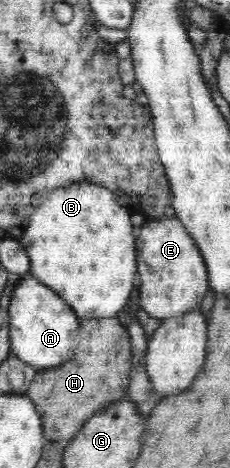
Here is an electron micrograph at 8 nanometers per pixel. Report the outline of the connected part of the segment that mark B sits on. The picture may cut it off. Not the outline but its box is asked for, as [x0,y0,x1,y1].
[17,181,139,319]

